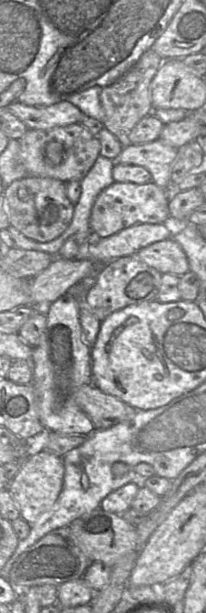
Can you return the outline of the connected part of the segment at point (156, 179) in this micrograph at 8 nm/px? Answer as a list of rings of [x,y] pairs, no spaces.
[[[157,139],[152,142],[123,146],[116,162],[142,166],[150,172],[152,181],[156,185],[166,190],[173,190],[171,167],[177,152],[177,148]]]

